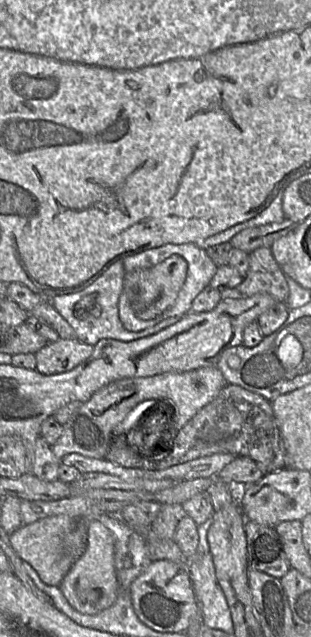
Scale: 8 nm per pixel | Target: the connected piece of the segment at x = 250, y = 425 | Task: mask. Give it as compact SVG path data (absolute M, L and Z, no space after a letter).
M227 384L178 431L171 449L163 459L167 460L165 465L171 467L216 453L250 457L265 473L286 468L284 444L274 420L271 401L241 386Z

